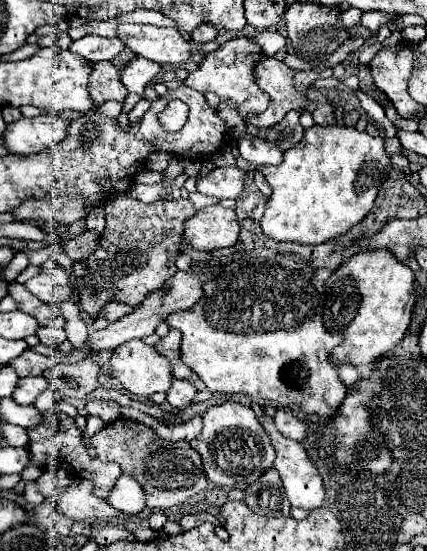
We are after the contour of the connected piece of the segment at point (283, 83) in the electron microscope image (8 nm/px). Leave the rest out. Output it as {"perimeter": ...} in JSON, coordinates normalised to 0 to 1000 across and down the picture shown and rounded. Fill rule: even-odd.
{"perimeter":[[[618,103],[600,122],[600,151],[637,176],[632,194],[614,209],[590,209],[576,223],[600,230],[637,230],[684,198],[712,198],[717,176],[707,176],[684,154],[689,125],[642,103]]]}

